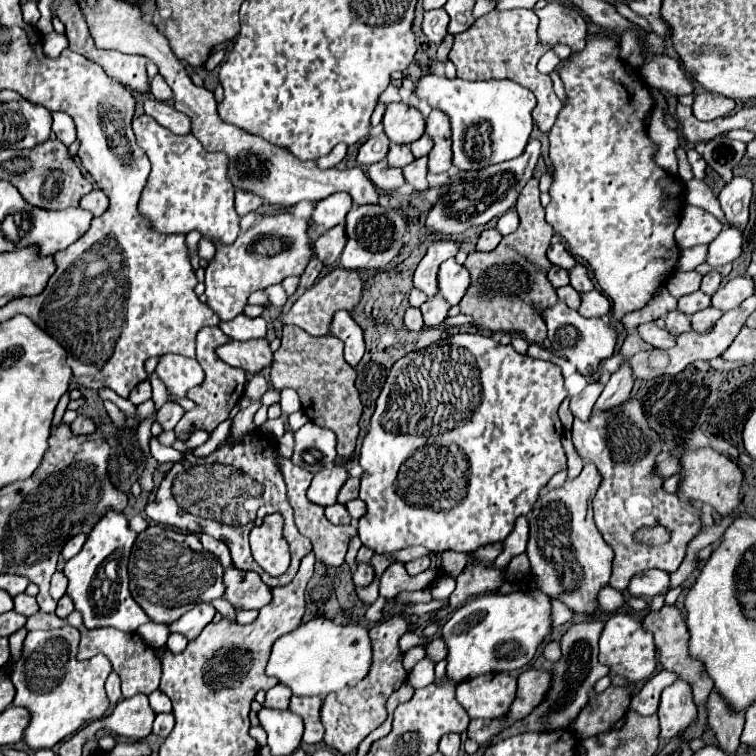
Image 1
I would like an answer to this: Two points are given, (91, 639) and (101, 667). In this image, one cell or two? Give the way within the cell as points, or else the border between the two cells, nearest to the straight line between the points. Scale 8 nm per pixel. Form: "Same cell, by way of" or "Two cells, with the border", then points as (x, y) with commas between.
Two cells, with the border (67, 624), (75, 627), (81, 633), (77, 658), (80, 661), (85, 661), (99, 654), (104, 654), (110, 658), (113, 672)

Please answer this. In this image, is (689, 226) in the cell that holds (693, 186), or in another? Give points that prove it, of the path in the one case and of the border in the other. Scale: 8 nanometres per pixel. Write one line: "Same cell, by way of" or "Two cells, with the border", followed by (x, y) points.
Two cells, with the border (687, 204), (709, 211), (726, 227)

